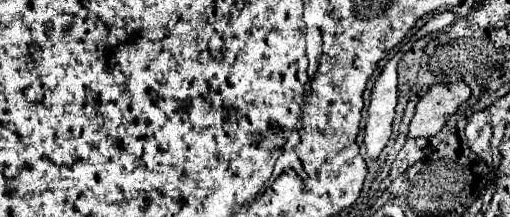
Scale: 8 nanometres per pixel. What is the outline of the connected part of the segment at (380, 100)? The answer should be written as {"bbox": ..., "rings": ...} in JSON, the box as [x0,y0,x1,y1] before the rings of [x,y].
{"bbox":[364,54,400,158],"rings":[[[396,54],[378,76],[370,108],[368,108],[368,124],[364,130],[364,146],[368,150],[370,158],[376,158],[382,148],[386,146],[390,134],[392,134],[392,120],[394,120],[394,108],[396,108],[396,64],[400,54]]]}

